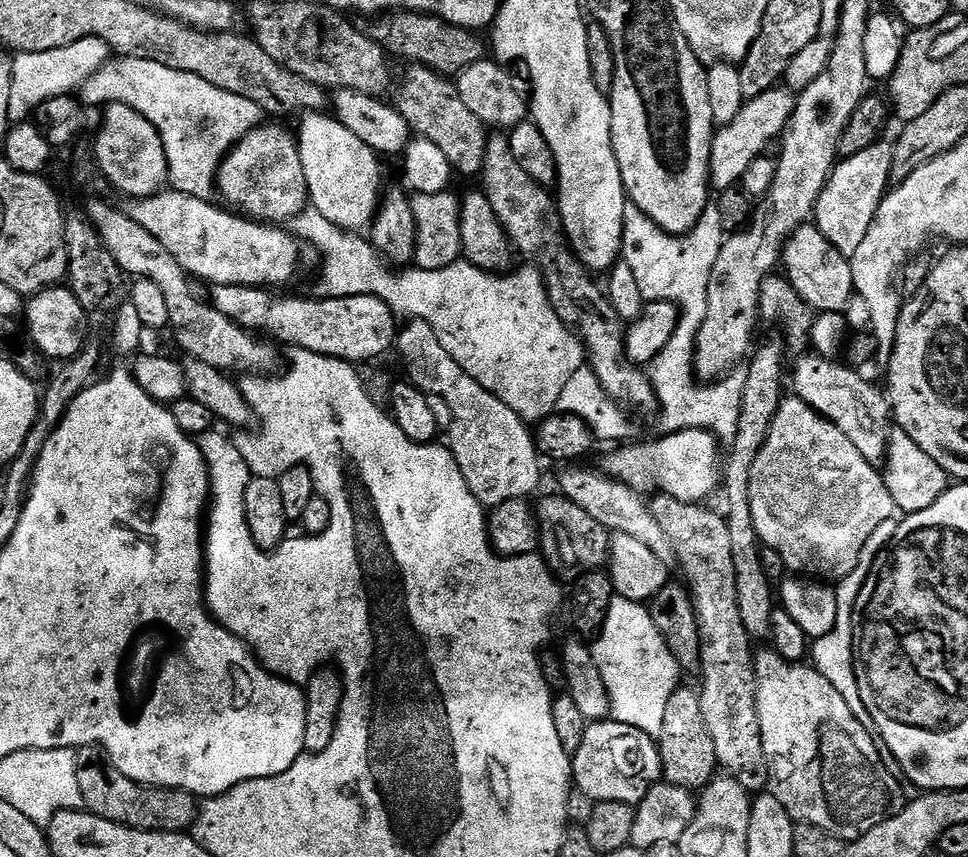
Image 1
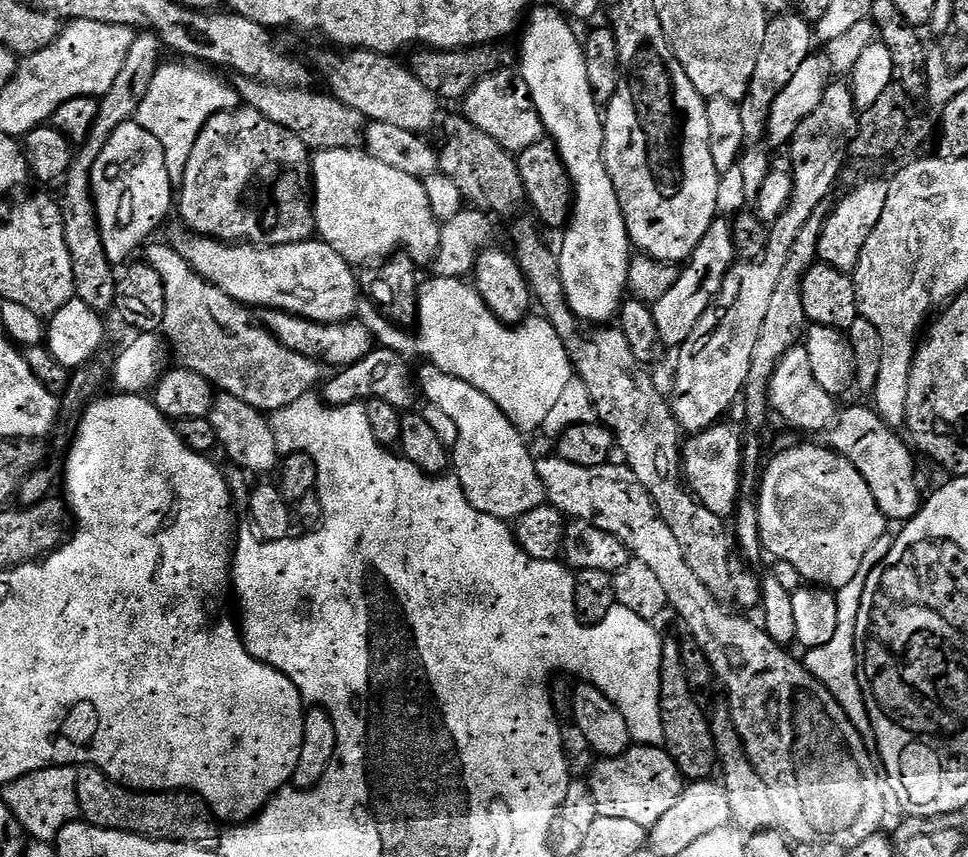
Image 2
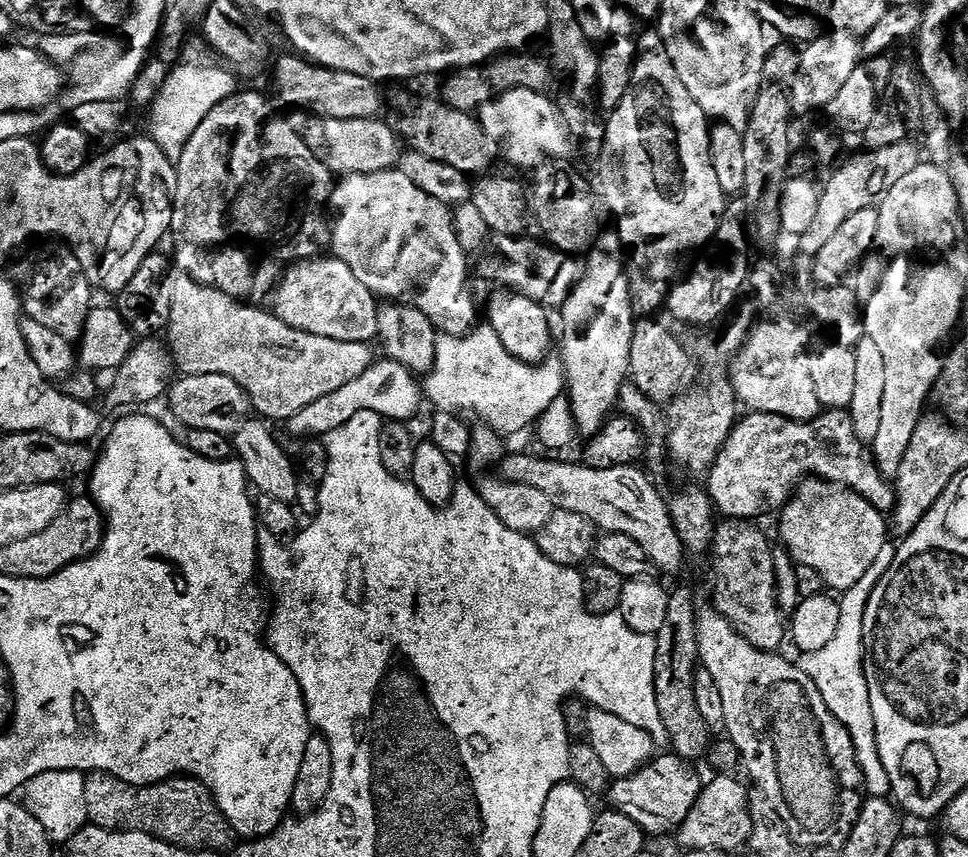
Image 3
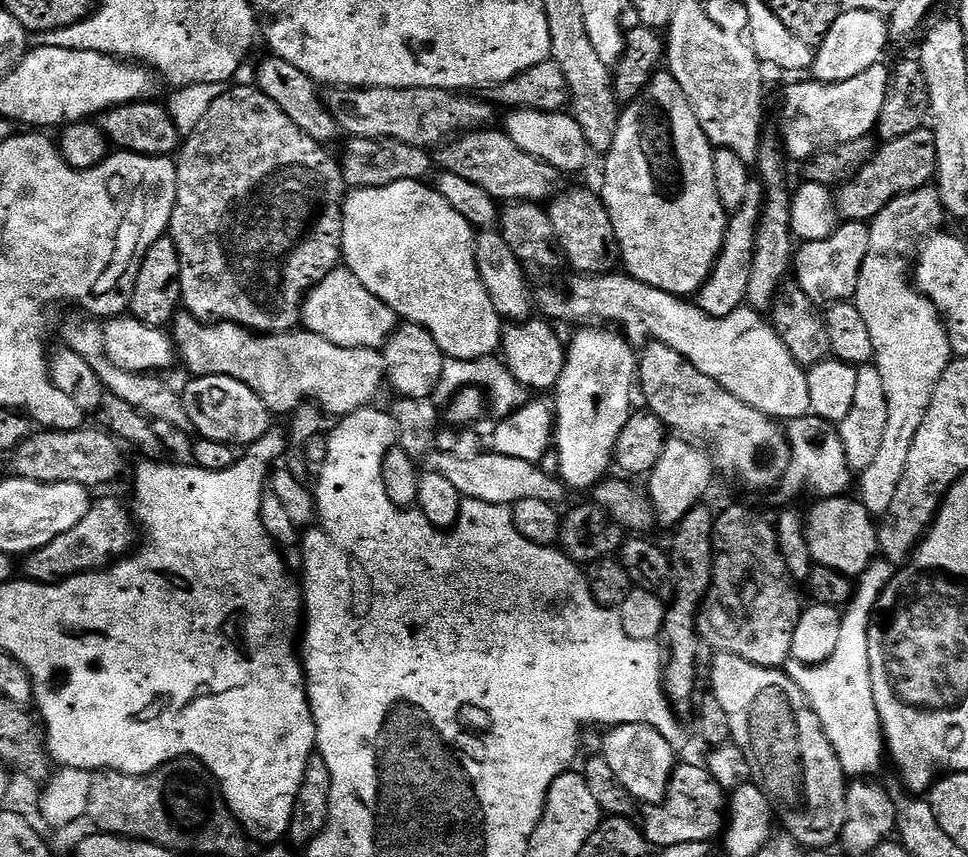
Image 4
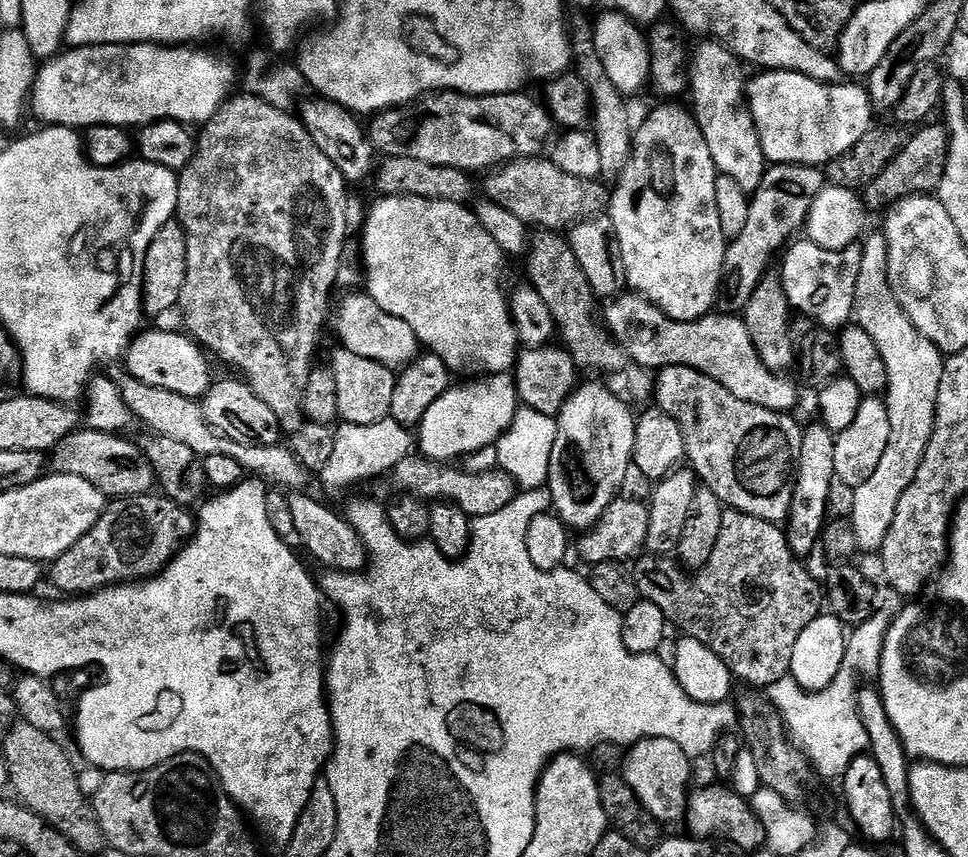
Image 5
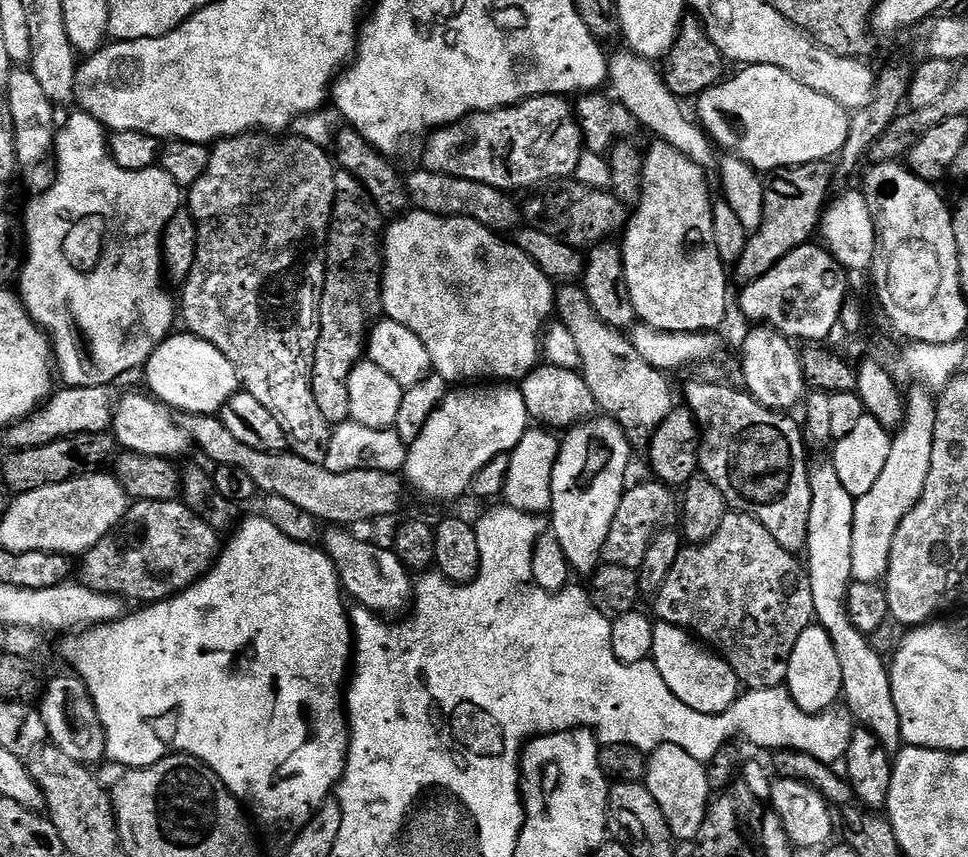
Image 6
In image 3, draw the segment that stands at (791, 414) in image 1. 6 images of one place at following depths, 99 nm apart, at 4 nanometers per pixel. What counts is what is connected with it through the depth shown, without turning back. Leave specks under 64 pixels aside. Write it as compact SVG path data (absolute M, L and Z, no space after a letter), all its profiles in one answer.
M805 478L796 486L795 492L789 497L788 503L778 513L780 519L780 536L783 547L788 549L792 559L801 569L809 568L817 572L819 579L825 585L837 593L843 594L874 566L874 558L878 558L882 546L889 543L889 525L886 523L885 513L878 511L866 498L862 498L852 488L846 488L843 484L834 484L831 480L819 478Z

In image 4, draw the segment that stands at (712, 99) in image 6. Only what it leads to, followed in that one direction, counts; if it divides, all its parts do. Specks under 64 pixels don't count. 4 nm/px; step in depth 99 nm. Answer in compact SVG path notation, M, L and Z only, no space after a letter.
M881 62L870 66L870 70L864 70L858 74L858 78L850 78L841 84L796 84L784 96L784 113L780 116L779 135L782 137L784 151L799 162L807 162L820 152L828 149L836 149L840 144L854 142L855 139L867 137L873 131L882 114L882 102L886 102L888 93L888 81L890 68L887 63Z

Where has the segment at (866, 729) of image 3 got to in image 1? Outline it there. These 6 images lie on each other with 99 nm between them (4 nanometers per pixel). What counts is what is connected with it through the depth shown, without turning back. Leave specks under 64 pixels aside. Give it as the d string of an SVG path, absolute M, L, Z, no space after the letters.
M879 535L870 538L867 548L862 550L862 554L858 558L858 566L854 566L852 573L839 581L836 588L838 618L834 622L834 630L830 630L830 634L815 640L810 648L810 660L816 671L821 672L828 679L830 686L834 686L834 690L838 690L838 694L842 694L842 698L846 698L846 706L850 706L850 710L856 715L858 722L862 722L862 726L867 729L873 727L873 722L870 718L870 710L866 710L866 706L862 702L862 694L858 690L858 678L856 677L854 649L852 646L852 615L856 609L858 594L870 574L873 562L876 560L876 553L882 547L882 540L880 539Z

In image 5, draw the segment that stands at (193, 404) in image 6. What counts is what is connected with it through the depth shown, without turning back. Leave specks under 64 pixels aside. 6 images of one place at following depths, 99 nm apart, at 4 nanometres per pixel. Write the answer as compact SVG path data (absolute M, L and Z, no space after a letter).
M141 331L127 350L126 370L138 378L138 382L146 382L146 386L158 386L191 400L200 400L214 383L212 368L208 365L209 357L191 336L180 332Z

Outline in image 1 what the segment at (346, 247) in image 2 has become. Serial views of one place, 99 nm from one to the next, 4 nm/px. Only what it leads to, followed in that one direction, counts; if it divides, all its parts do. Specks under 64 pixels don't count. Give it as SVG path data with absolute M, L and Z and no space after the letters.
M310 112L301 120L304 121L300 124L300 132L298 131L298 143L311 207L318 214L322 214L322 218L326 218L326 222L344 229L345 232L359 233L361 230L367 229L375 220L376 209L379 208L382 199L381 157L373 148L366 146L366 142L362 142L355 134L350 134L350 130L346 130L346 126L342 126L340 121L331 115Z

